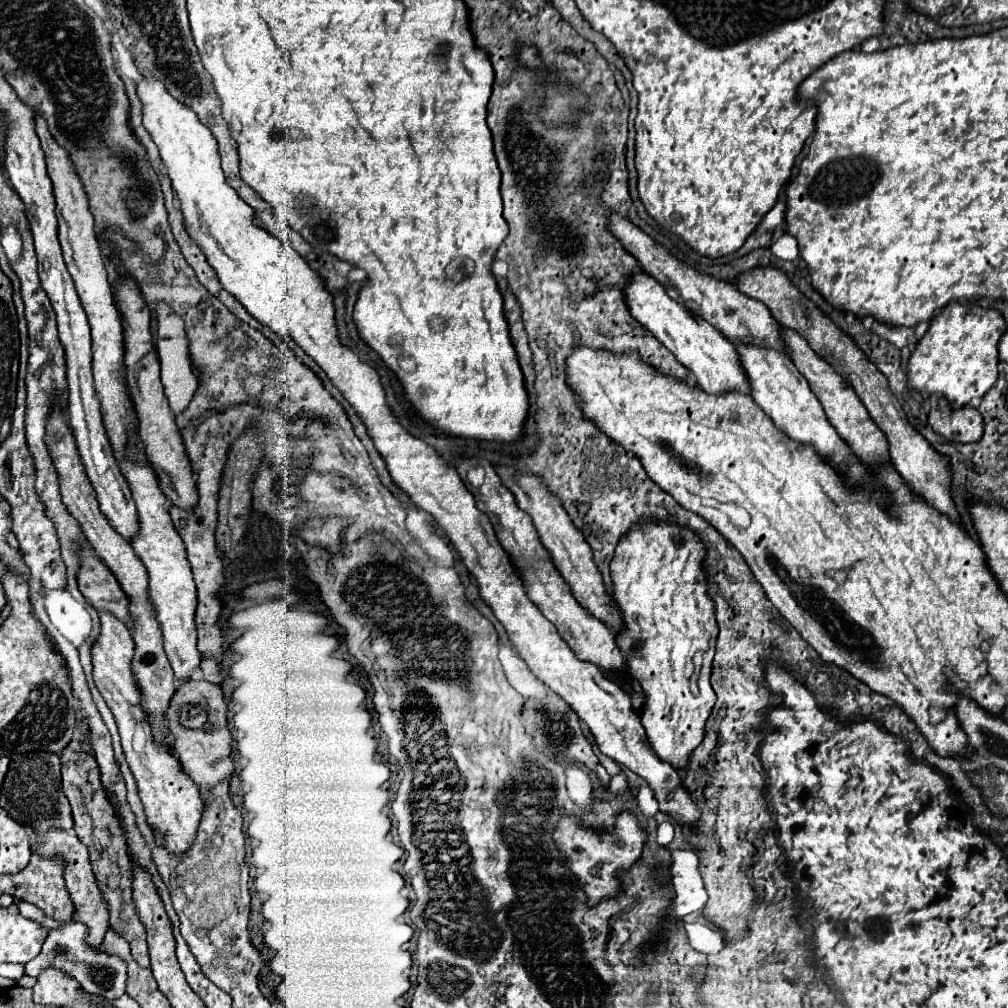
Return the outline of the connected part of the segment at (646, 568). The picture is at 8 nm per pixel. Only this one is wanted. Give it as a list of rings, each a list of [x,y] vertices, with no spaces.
[[[642,523],[628,531],[610,563],[612,597],[620,609],[622,629],[616,635],[616,645],[624,651],[624,671],[608,673],[608,679],[618,683],[628,695],[634,683],[642,687],[646,697],[642,707],[642,725],[656,755],[678,771],[688,771],[690,755],[704,739],[706,719],[716,703],[716,695],[710,687],[710,667],[714,657],[714,645],[718,639],[718,625],[714,617],[714,603],[706,593],[706,577],[702,571],[704,559],[702,541],[688,529],[666,523]]]

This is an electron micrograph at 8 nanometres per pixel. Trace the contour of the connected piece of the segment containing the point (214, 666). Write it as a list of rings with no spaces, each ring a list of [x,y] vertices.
[[[204,659],[204,661],[200,663],[200,669],[202,669],[206,681],[222,683],[222,675],[220,675],[220,671],[218,671],[218,663],[214,663],[214,661],[210,661],[210,659]]]

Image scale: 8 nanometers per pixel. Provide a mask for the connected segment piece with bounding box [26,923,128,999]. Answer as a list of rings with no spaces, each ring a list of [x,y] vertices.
[[[64,923],[62,927],[52,929],[42,945],[40,955],[26,965],[26,975],[36,977],[40,971],[44,971],[44,967],[56,967],[58,971],[68,971],[68,975],[72,975],[90,993],[98,993],[106,999],[124,995],[128,963],[118,955],[110,955],[98,947],[88,947],[88,943],[84,943],[84,935],[88,935],[88,927],[84,927],[84,923]]]

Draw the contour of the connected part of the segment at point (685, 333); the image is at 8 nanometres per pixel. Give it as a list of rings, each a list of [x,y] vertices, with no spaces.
[[[646,273],[632,275],[630,285],[624,289],[626,303],[630,313],[640,319],[644,327],[666,347],[674,353],[674,357],[696,377],[696,383],[710,395],[720,393],[742,393],[752,395],[750,381],[738,361],[736,347],[720,335],[710,323],[706,323],[702,317],[688,311],[684,305],[670,299],[664,291],[664,287]]]

